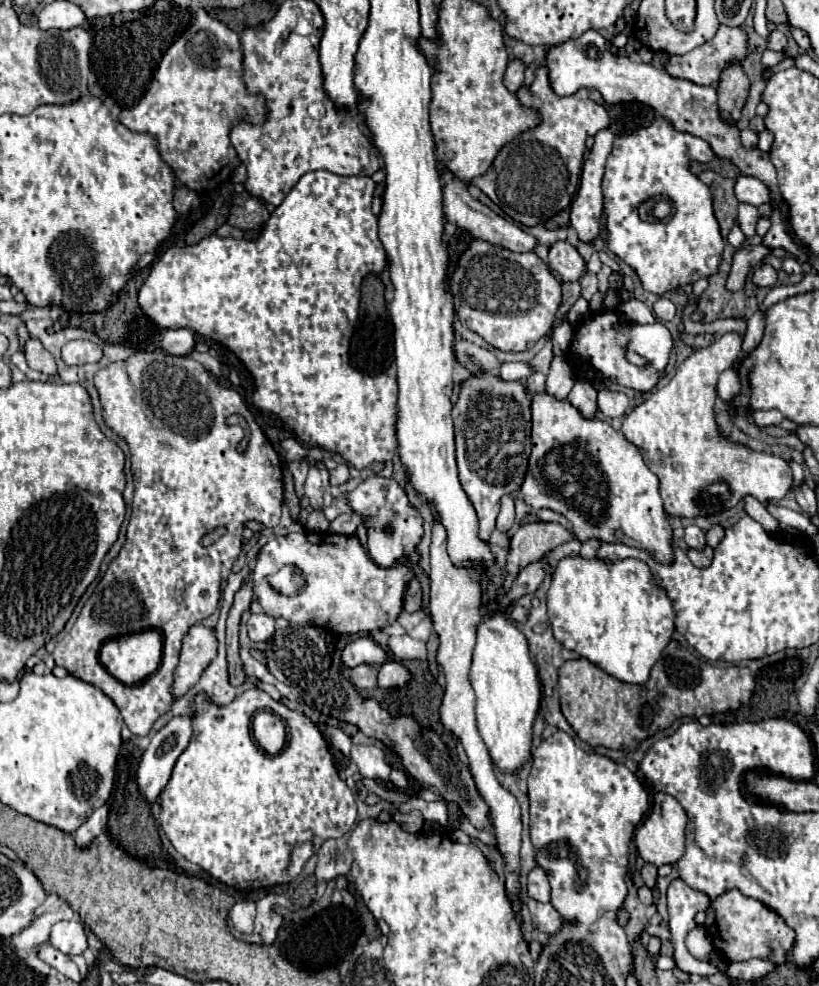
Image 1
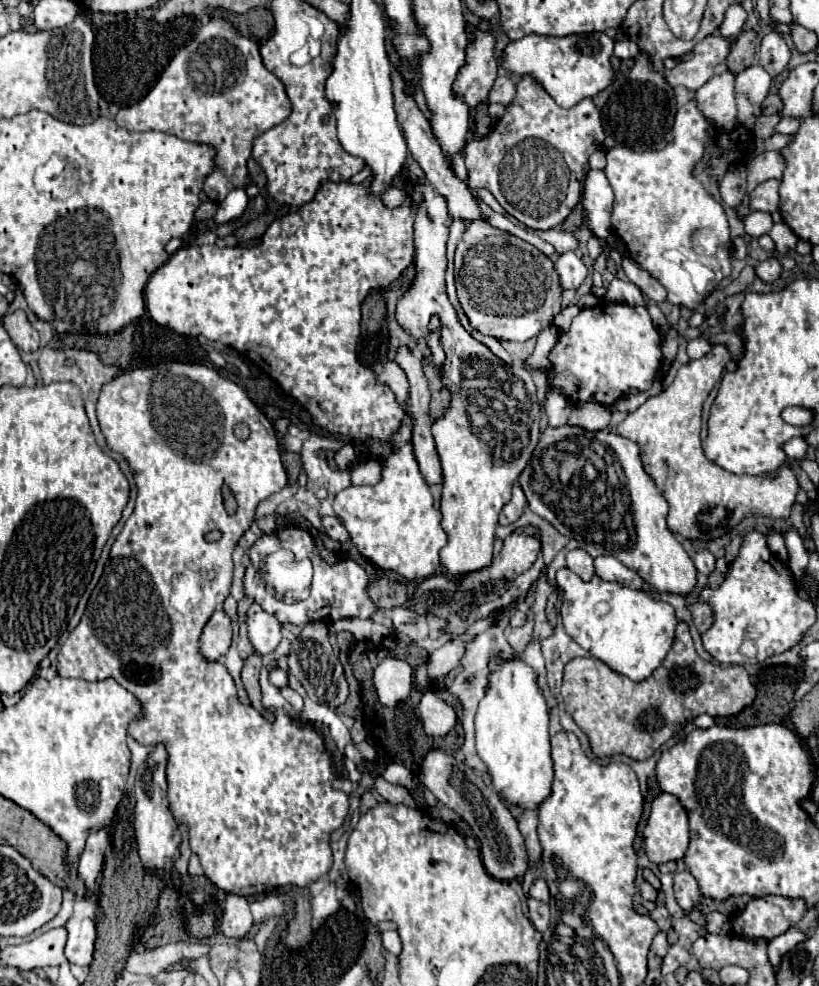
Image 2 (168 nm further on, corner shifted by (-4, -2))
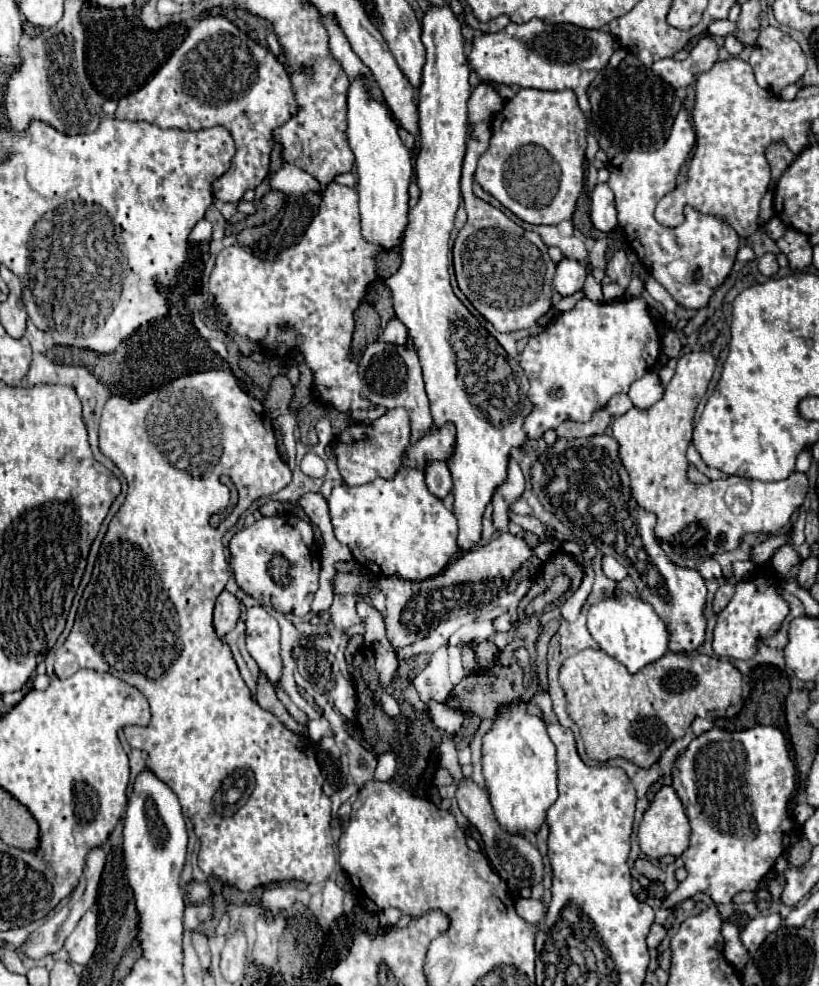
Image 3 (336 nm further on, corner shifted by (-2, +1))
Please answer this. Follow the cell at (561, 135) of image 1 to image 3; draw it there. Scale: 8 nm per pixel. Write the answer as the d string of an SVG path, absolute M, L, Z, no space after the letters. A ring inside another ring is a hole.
M521 89L491 121L491 141L487 151L477 161L475 181L491 193L513 215L531 225L557 225L571 219L575 213L577 197L583 191L583 161L587 149L587 119L577 105L577 95L571 89L539 91Z

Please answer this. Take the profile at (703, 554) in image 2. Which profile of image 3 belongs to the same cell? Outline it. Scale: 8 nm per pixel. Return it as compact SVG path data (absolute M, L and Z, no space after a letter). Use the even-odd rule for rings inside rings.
M705 559L701 563L701 567L699 567L699 573L701 573L701 577L705 581L709 581L709 579L721 579L723 577L721 567L719 567L719 563L715 559Z

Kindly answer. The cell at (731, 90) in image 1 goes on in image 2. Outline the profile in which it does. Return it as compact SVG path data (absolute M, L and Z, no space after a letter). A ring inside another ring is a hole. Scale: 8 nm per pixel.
M743 32L735 40L735 46L731 48L731 54L727 56L727 68L729 68L729 72L733 72L737 76L745 68L751 66L753 56L755 56L755 40L757 40L755 32Z

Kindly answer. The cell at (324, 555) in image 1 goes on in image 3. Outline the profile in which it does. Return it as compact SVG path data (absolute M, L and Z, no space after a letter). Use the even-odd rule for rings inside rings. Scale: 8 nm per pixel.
M277 515L277 517L261 517L251 527L245 527L233 535L229 541L231 551L231 571L237 579L237 585L251 597L255 597L261 605L277 609L281 613L307 615L311 611L313 595L319 587L319 553L307 551L307 523L295 515ZM273 555L283 555L289 561L289 585L279 585L267 573L267 561Z

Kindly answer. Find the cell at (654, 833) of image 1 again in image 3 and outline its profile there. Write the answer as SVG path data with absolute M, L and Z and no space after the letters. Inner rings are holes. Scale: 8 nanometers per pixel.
M665 785L643 813L643 819L641 819L641 825L637 831L637 843L639 843L641 851L651 859L659 859L663 855L679 857L689 847L689 835L691 835L691 831L689 831L689 821L687 821L683 803L681 803L679 795L675 793L675 789Z

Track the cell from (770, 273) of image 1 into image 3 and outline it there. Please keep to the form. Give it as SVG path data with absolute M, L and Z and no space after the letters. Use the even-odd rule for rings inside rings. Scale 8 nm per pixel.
M765 253L761 259L757 259L759 263L759 271L765 275L765 277L771 277L779 271L779 265L777 265L777 259L775 259L775 253Z

